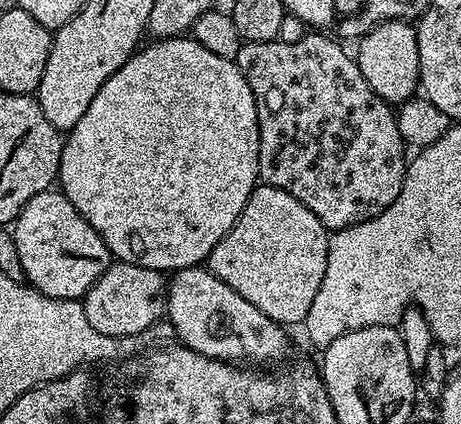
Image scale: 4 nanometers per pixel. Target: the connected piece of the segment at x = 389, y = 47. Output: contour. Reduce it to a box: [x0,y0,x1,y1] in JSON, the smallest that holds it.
[355,20,421,106]

